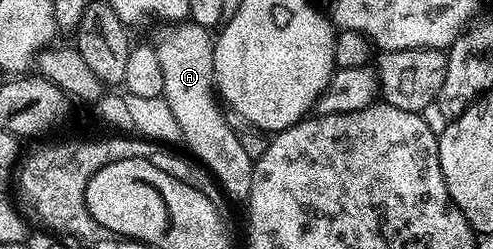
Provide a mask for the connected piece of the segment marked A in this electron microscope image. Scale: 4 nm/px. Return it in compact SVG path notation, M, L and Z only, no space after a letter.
M171 21L161 27L153 46L164 77L162 97L167 100L177 121L182 142L187 142L186 150L214 175L215 182L230 198L232 195L245 201L253 189L255 165L249 153L241 149L241 141L237 141L228 116L223 116L224 108L217 98L212 32L190 21Z

